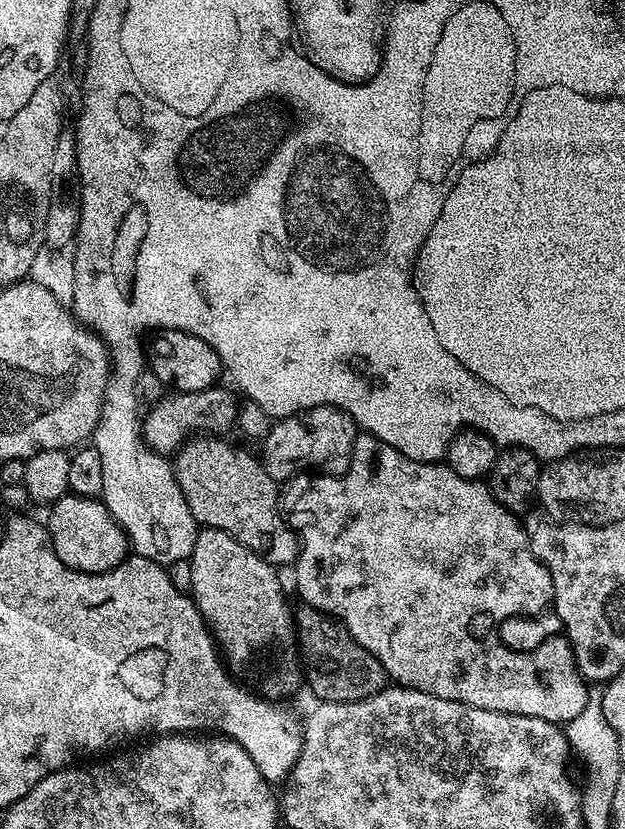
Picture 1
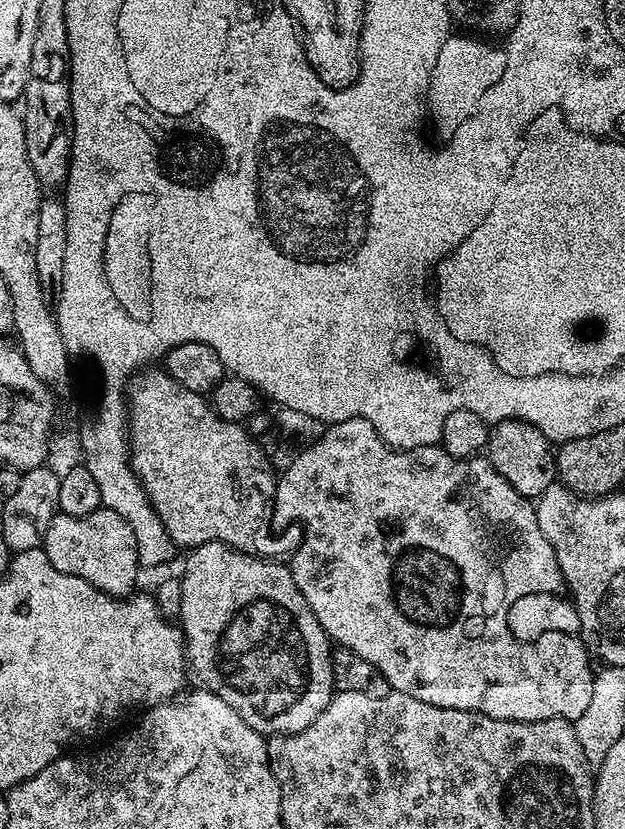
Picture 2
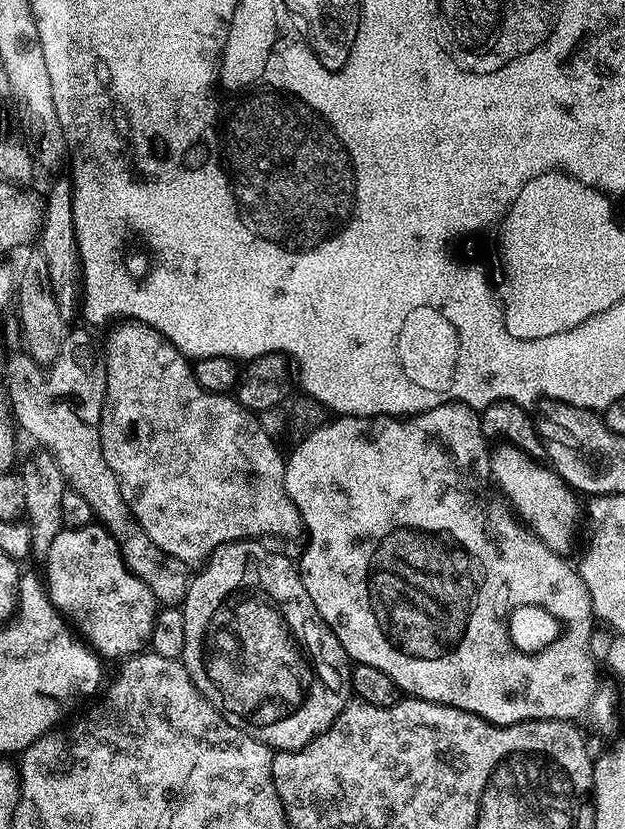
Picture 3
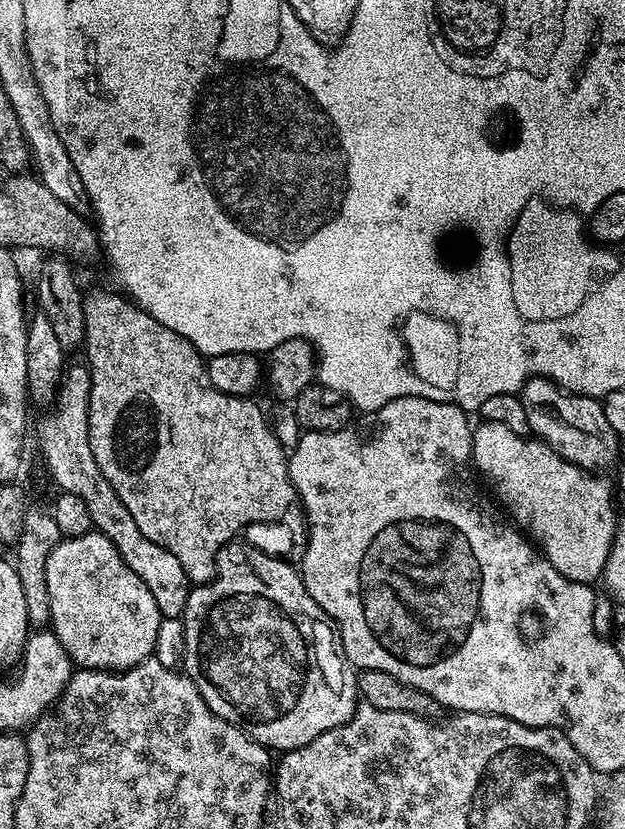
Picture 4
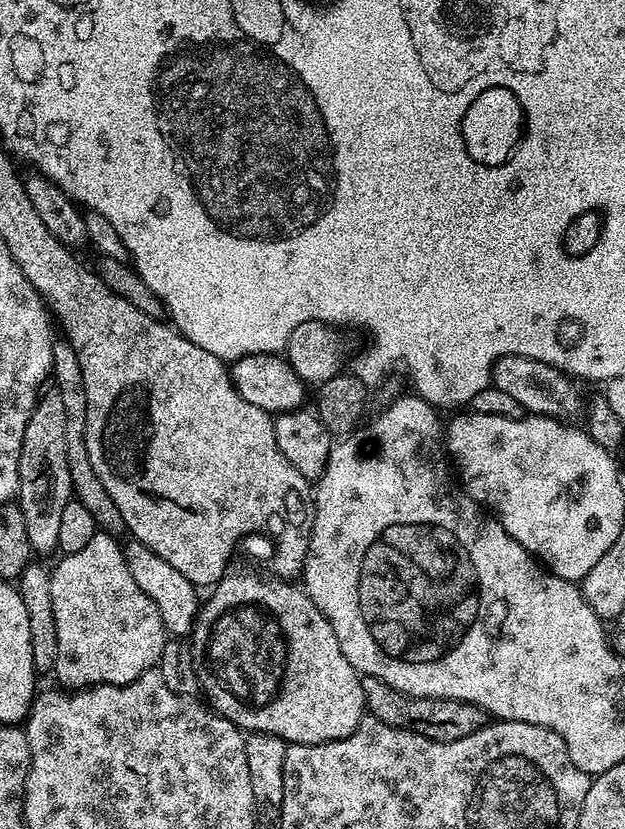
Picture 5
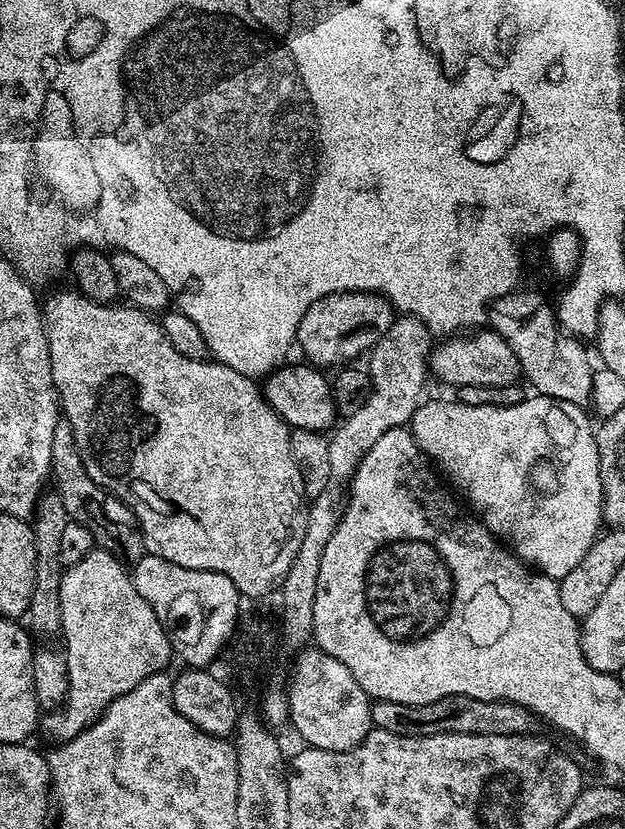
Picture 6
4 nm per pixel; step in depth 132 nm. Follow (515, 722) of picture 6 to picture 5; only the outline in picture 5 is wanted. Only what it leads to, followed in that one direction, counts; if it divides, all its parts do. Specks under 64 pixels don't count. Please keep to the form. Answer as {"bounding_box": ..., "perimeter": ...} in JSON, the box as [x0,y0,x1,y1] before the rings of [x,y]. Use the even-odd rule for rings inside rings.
{"bounding_box":[364,676,489,742],"perimeter":[[[364,676],[364,706],[371,719],[382,722],[386,726],[401,728],[414,734],[422,734],[422,738],[430,738],[438,742],[454,742],[482,730],[489,723],[489,713],[477,704],[454,698],[430,698],[429,696],[408,696],[399,692],[378,677]]]}

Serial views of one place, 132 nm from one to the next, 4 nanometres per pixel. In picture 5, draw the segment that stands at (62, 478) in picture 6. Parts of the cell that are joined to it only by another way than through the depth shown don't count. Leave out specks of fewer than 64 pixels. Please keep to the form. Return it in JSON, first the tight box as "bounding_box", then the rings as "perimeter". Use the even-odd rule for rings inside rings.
{"bounding_box":[52,339,126,537],"perimeter":[[[57,339],[52,345],[52,376],[54,381],[56,380],[55,391],[62,398],[64,411],[62,443],[66,466],[70,470],[74,498],[82,506],[86,506],[90,514],[94,514],[97,529],[107,532],[110,536],[123,537],[126,529],[122,514],[118,506],[114,506],[114,498],[106,494],[106,486],[102,486],[98,474],[94,474],[94,466],[90,466],[90,454],[86,451],[86,392],[82,386],[82,372],[78,366],[78,358],[66,339]]]}

